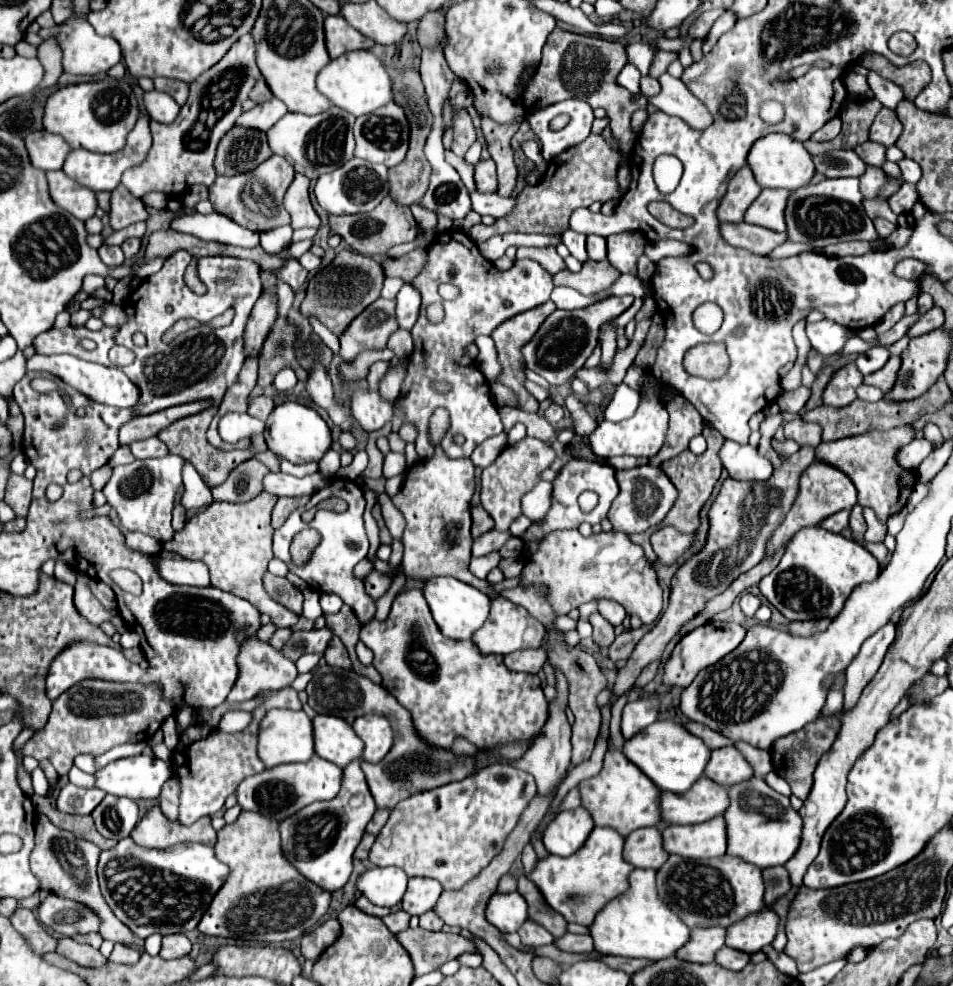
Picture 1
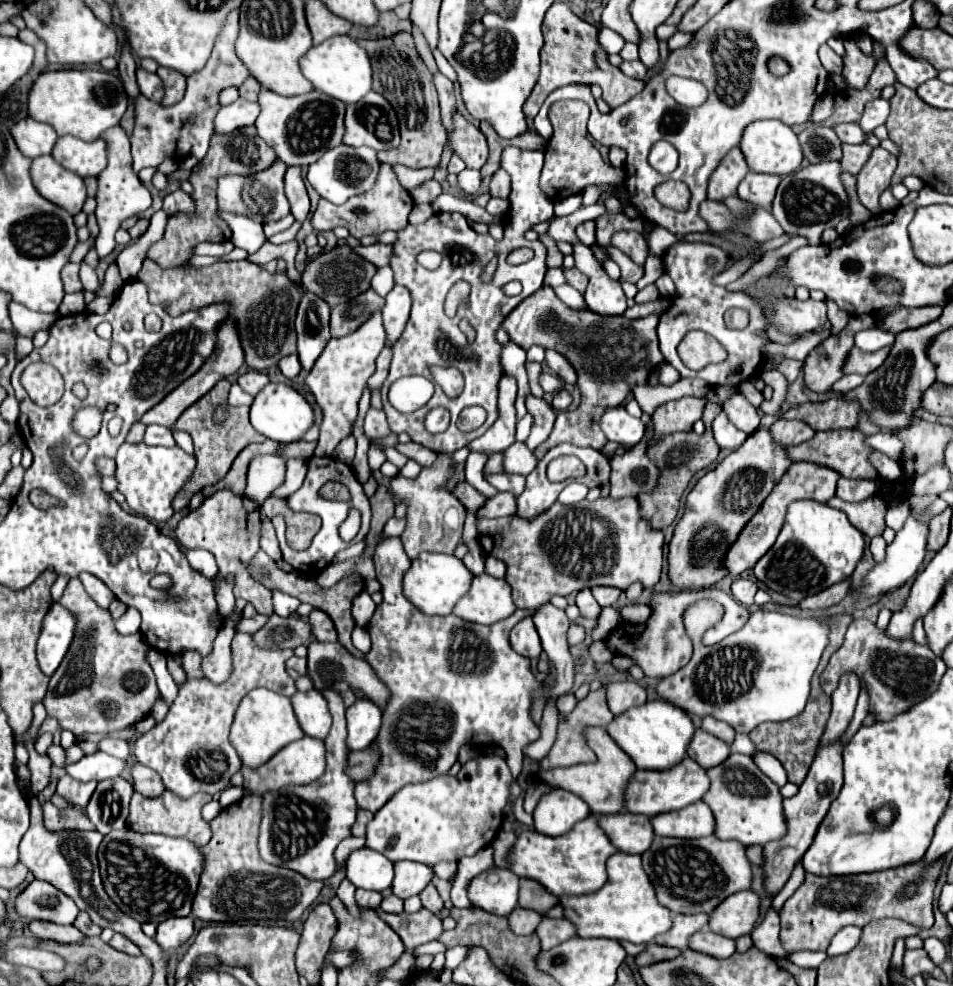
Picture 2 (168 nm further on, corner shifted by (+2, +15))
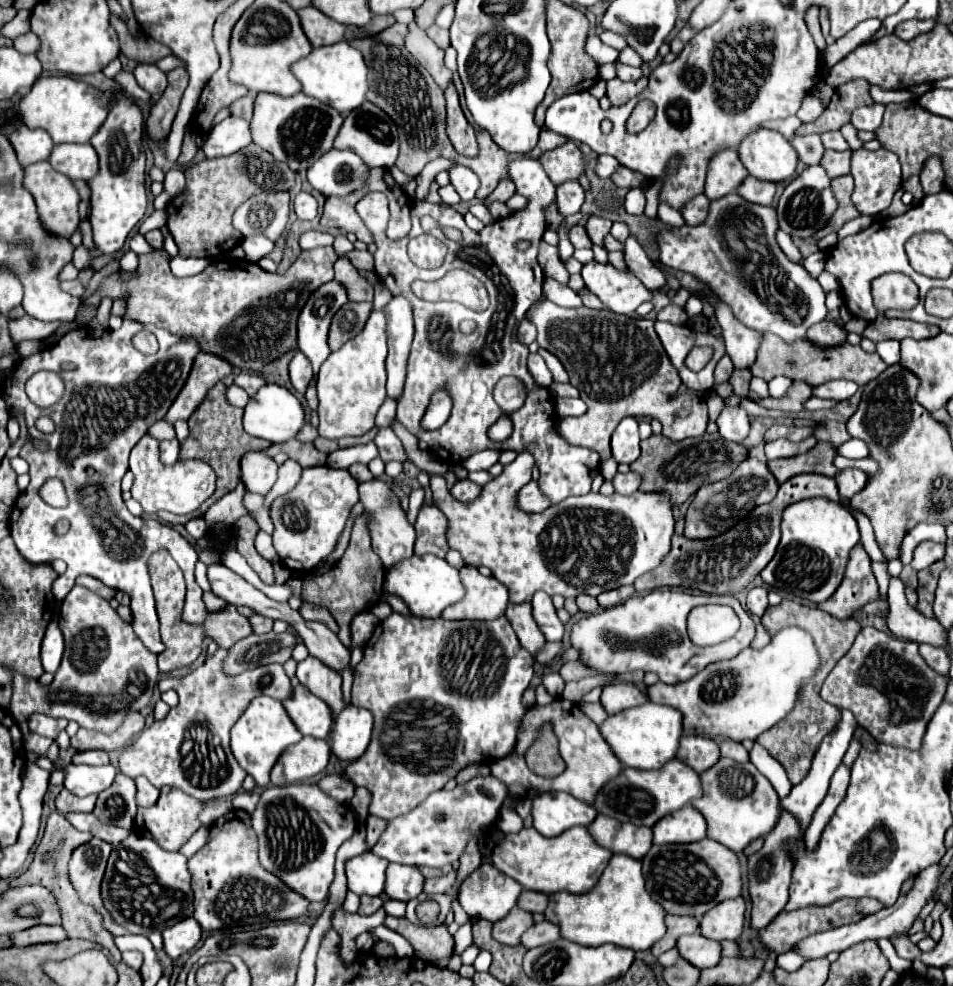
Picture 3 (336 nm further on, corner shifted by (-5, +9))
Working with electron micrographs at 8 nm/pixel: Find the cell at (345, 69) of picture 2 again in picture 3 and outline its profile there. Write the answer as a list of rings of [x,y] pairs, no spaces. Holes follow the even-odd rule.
[[[339,41],[335,45],[313,49],[307,57],[299,59],[291,65],[291,73],[301,83],[301,91],[321,103],[329,103],[339,113],[349,113],[357,109],[365,101],[367,93],[367,65],[357,49],[353,49],[347,41]]]

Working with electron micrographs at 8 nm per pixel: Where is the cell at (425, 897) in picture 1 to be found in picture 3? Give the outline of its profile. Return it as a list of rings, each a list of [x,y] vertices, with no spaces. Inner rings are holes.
[[[389,863],[387,879],[385,879],[385,893],[397,901],[409,901],[423,891],[423,881],[425,877],[419,873],[417,867]]]

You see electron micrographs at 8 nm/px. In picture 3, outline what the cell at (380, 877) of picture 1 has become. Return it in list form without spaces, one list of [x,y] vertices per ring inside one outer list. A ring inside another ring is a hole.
[[[369,851],[345,861],[349,891],[357,895],[381,895],[385,887],[387,861]]]

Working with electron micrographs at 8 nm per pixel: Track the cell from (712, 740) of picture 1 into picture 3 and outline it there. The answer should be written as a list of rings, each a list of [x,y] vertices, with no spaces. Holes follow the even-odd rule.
[[[725,739],[721,743],[721,757],[729,757],[733,761],[739,761],[739,763],[747,763],[749,761],[749,753],[747,749],[737,743],[737,741],[731,741],[731,739]]]

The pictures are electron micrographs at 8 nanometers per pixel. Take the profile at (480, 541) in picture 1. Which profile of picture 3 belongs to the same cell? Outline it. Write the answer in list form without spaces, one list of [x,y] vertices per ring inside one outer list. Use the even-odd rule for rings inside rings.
[[[531,481],[521,489],[517,505],[519,505],[519,509],[523,509],[527,513],[541,513],[551,505],[551,501],[547,501],[543,491],[539,491],[539,483]]]

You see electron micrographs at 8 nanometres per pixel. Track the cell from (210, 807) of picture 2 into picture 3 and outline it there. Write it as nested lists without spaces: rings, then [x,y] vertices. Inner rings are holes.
[[[208,826],[200,827],[192,837],[180,848],[179,852],[190,859],[205,843],[209,832]]]

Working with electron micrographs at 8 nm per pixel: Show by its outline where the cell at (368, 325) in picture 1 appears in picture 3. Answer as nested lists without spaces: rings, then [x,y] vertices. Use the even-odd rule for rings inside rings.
[[[347,301],[335,313],[335,317],[331,319],[329,339],[327,339],[331,351],[337,351],[343,343],[353,339],[365,327],[371,309],[373,309],[371,303],[353,303],[353,301]]]

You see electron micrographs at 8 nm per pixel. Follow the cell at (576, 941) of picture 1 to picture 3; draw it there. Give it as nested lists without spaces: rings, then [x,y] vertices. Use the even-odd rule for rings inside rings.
[[[541,921],[541,923],[535,923],[535,925],[529,927],[527,935],[523,935],[523,939],[521,939],[521,945],[527,947],[527,949],[531,949],[531,947],[539,947],[539,945],[557,941],[559,937],[561,935],[559,935],[559,927],[557,925]]]

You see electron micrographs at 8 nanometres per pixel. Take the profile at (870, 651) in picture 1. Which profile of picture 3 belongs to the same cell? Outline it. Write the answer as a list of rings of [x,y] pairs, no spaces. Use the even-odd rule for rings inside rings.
[[[841,711],[841,721],[839,721],[837,729],[821,741],[821,745],[819,745],[819,749],[817,749],[817,753],[815,753],[815,757],[813,757],[813,761],[811,761],[811,769],[809,769],[809,773],[805,775],[805,779],[791,789],[789,797],[781,799],[783,809],[785,809],[785,811],[791,811],[791,813],[797,817],[797,821],[799,821],[799,825],[801,825],[801,833],[807,831],[807,827],[809,827],[809,823],[811,823],[811,819],[813,819],[815,809],[817,809],[817,807],[821,805],[821,801],[825,799],[827,789],[829,789],[831,775],[833,775],[835,769],[841,765],[841,759],[843,759],[843,755],[845,755],[845,751],[847,751],[847,747],[849,747],[849,743],[851,743],[851,739],[853,739],[855,727],[857,727],[857,723],[855,723],[853,713],[851,713],[851,711]]]

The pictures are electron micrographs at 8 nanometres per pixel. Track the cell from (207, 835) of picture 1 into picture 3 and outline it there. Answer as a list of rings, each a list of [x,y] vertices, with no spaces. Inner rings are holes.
[[[163,787],[157,803],[151,809],[139,809],[137,831],[143,835],[143,827],[145,827],[145,831],[149,833],[149,839],[159,843],[159,847],[163,847],[167,851],[177,851],[201,827],[201,823],[197,819],[201,807],[203,807],[201,801],[191,799],[187,793],[179,791],[177,787]]]

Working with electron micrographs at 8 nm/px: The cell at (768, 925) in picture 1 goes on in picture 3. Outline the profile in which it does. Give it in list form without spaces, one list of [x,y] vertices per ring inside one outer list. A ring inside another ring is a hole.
[[[741,897],[727,899],[713,907],[703,919],[699,921],[699,931],[707,939],[737,939],[743,931],[745,921],[745,901]]]

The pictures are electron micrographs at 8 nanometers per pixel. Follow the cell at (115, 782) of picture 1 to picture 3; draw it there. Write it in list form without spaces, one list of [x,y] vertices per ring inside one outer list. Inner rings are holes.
[[[39,758],[36,761],[42,769],[53,771],[53,769],[61,769],[65,773],[65,789],[69,789],[73,795],[77,797],[87,797],[87,795],[97,795],[103,789],[107,789],[115,775],[117,769],[113,765],[101,765],[101,767],[91,767],[91,765],[75,765],[75,763],[65,763],[65,765],[57,765],[48,758]]]

